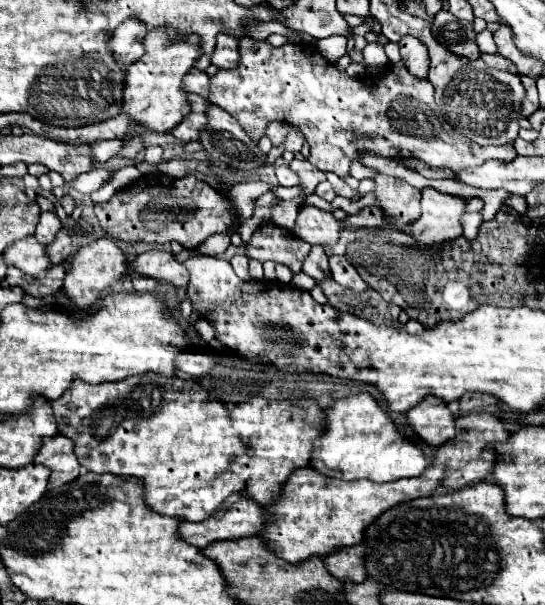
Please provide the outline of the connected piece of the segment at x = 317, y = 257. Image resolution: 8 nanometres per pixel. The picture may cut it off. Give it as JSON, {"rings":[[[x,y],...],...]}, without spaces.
{"rings":[[[313,246],[313,250],[309,252],[309,256],[303,262],[303,272],[313,276],[315,280],[325,280],[325,278],[331,276],[329,260],[327,260],[323,246]]]}

